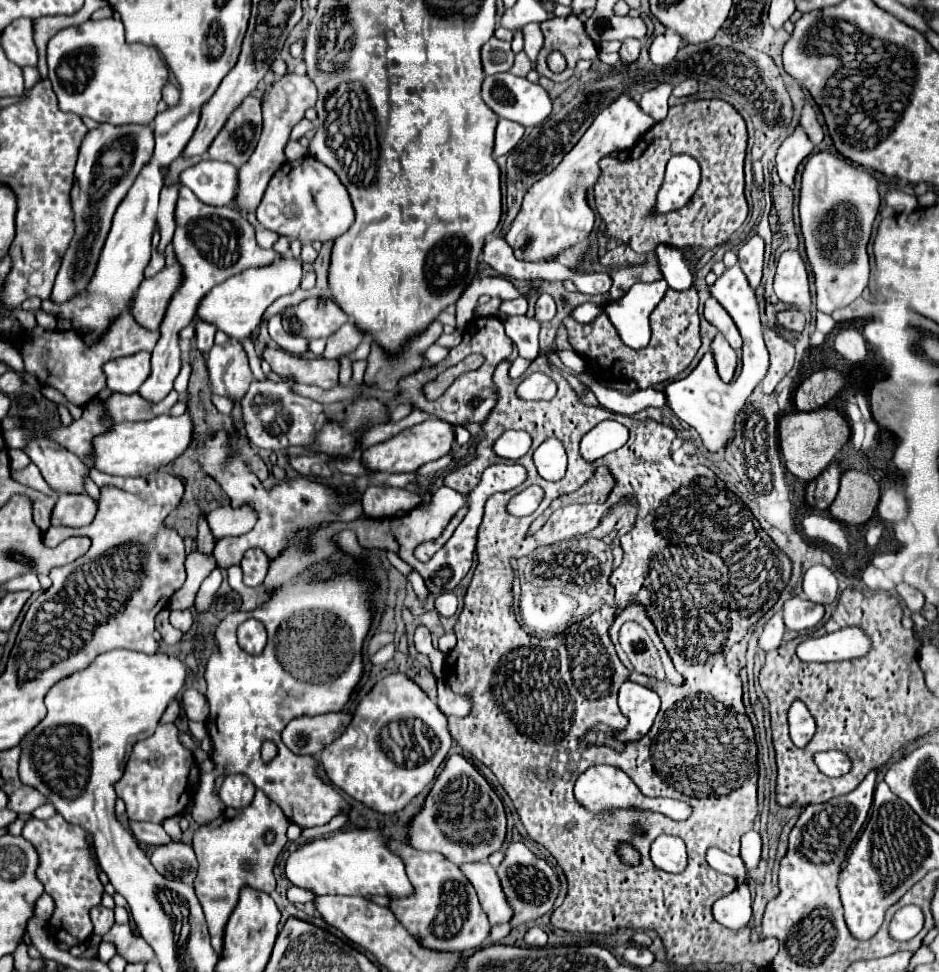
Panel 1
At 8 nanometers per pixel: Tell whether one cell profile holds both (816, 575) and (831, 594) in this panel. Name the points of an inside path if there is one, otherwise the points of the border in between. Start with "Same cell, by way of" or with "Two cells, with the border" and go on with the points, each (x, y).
Same cell, by way of (828, 583)

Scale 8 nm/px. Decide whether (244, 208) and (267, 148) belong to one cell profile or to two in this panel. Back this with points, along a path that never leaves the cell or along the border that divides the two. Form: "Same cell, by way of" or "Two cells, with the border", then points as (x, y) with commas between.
Same cell, by way of (250, 178)

